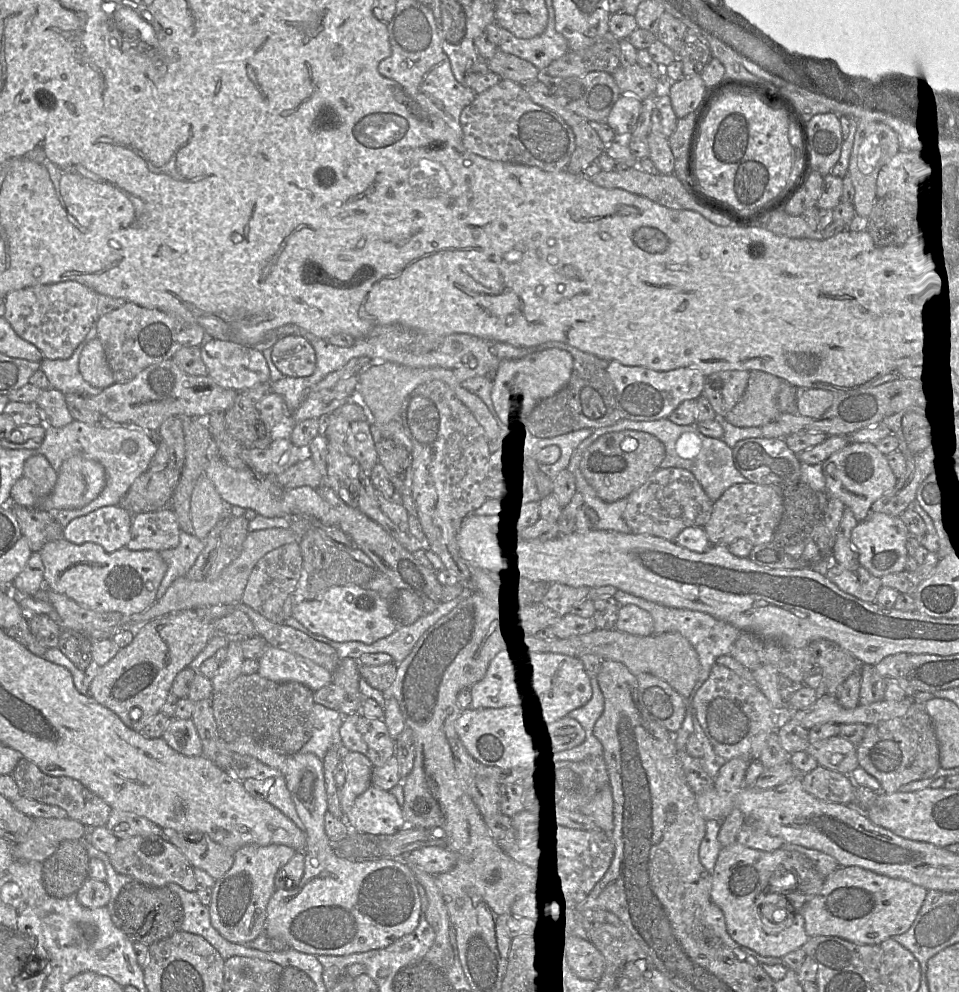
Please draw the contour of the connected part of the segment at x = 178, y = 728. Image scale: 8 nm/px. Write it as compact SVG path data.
M170 718L162 738L180 754L188 757L203 755L202 743L192 718Z

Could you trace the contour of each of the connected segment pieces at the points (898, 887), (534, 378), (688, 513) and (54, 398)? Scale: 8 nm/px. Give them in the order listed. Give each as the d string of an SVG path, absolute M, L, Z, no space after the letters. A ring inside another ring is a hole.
M857 866L839 867L824 878L820 890L799 908L805 918L805 930L812 936L837 936L857 945L875 945L909 930L928 890L910 881L891 878Z
M558 348L536 351L520 359L503 360L496 370L491 392L493 408L499 423L506 429L525 429L535 408L566 386L573 364L573 356Z
M682 468L657 469L627 499L623 518L632 533L653 535L669 541L675 541L685 528L703 528L711 517L715 503L707 496L695 476Z
M54 388L42 390L34 404L42 413L43 424L46 426L60 428L74 420L60 390Z

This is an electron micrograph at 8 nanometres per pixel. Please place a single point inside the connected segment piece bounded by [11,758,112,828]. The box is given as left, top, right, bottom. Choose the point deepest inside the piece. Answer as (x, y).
(82, 805)

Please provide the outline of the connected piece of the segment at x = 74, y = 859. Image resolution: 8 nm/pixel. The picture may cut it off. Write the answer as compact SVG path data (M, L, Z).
M65 840L43 862L43 886L55 898L76 896L89 878L90 856L82 840Z

